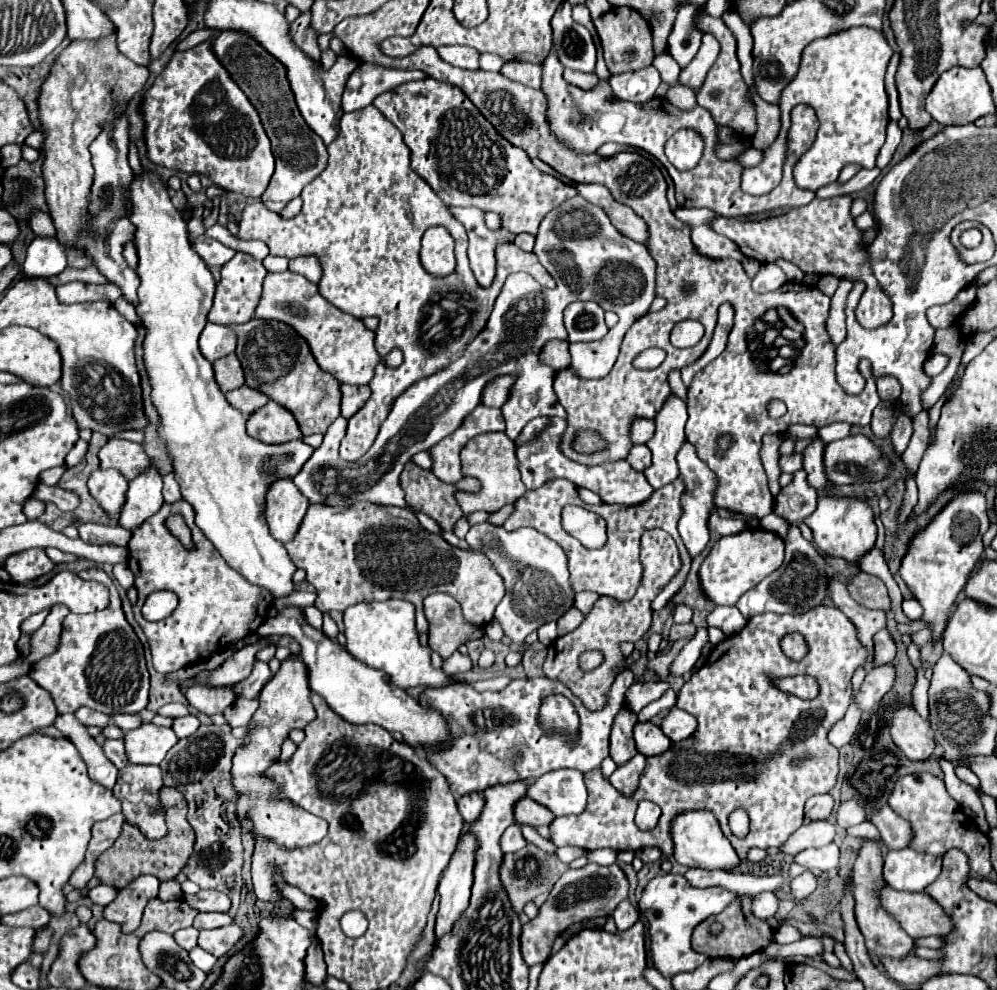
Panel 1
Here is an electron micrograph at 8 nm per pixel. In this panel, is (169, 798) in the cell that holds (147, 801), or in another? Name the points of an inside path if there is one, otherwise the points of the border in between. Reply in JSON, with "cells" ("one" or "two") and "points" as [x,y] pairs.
{"cells":"two","points":[[167,827],[165,821],[165,813],[163,813],[161,809],[159,799],[159,791],[161,791],[164,784]]}

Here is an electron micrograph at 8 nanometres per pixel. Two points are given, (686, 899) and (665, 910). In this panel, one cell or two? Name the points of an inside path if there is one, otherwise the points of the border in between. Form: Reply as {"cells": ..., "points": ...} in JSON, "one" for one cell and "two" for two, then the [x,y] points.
{"cells":"one","points":[[679,908]]}

